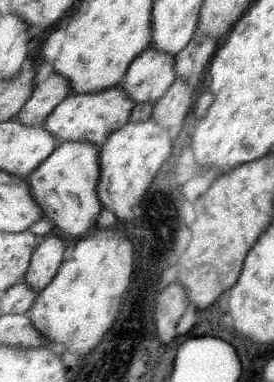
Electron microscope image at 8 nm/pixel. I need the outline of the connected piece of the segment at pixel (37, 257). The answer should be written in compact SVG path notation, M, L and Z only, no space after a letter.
M48 234L42 243L33 251L31 262L21 282L27 283L39 293L57 274L63 262L67 239L60 234Z

